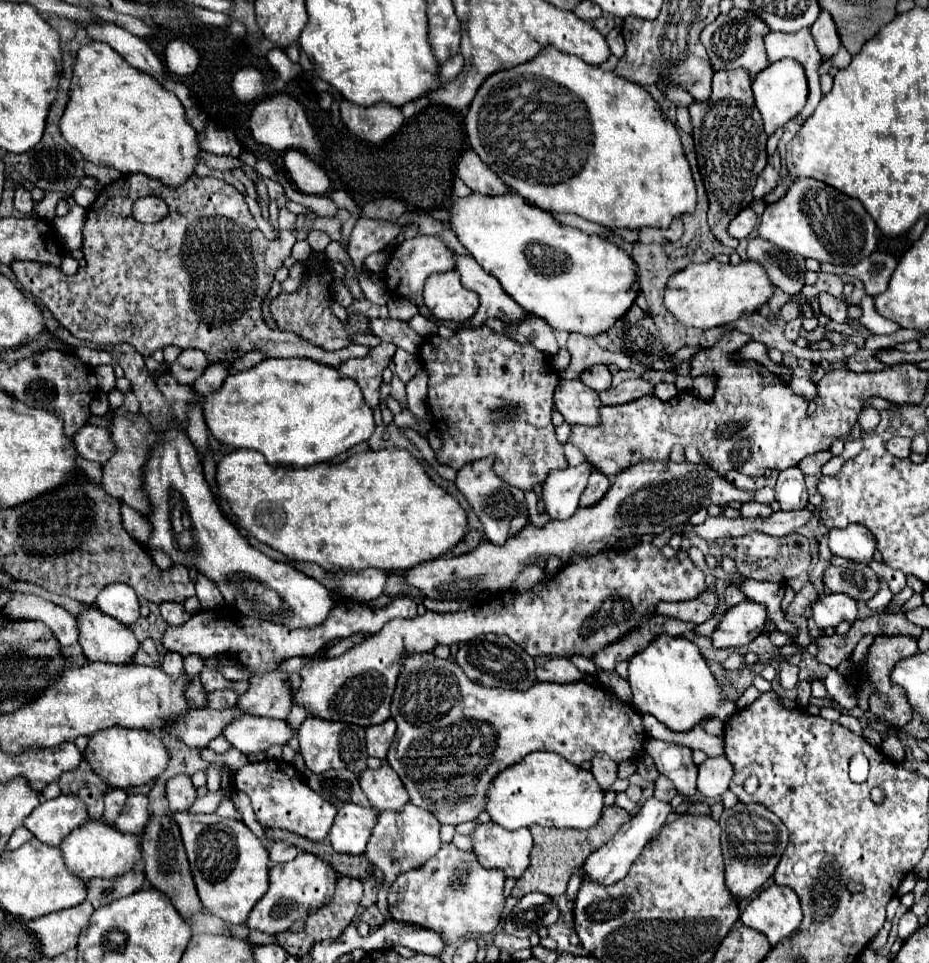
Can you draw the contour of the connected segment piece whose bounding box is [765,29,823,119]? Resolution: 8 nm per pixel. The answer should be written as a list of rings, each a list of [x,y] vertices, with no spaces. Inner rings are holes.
[[[803,29],[797,33],[769,33],[765,37],[765,49],[769,55],[769,63],[775,63],[783,57],[791,57],[803,65],[809,81],[809,99],[799,115],[807,119],[817,109],[817,103],[823,97],[819,87],[819,65],[823,57],[815,47],[815,39],[811,39],[811,31]]]

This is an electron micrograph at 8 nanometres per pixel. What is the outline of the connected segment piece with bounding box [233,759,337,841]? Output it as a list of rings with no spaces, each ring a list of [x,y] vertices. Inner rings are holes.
[[[249,761],[241,769],[233,771],[233,785],[237,791],[249,795],[255,817],[263,829],[285,829],[311,841],[323,841],[333,825],[337,809],[315,795],[315,791],[295,775],[295,767],[287,761]]]

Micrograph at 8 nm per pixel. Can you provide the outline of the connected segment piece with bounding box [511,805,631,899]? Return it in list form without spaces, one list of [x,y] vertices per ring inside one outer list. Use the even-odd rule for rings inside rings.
[[[613,805],[613,807],[605,807],[603,811],[603,817],[599,819],[599,823],[587,831],[577,831],[577,829],[551,829],[551,827],[531,827],[531,835],[533,835],[533,851],[531,851],[531,865],[529,869],[525,871],[523,877],[519,877],[517,885],[513,887],[511,895],[521,899],[525,897],[527,893],[543,893],[547,897],[559,897],[565,893],[565,887],[571,879],[571,875],[585,863],[585,859],[595,851],[599,849],[603,843],[607,843],[607,839],[611,839],[619,827],[623,823],[627,823],[627,819],[631,819],[631,815]]]

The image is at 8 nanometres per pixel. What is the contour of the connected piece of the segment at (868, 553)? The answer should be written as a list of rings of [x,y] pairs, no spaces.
[[[847,525],[845,529],[831,529],[829,531],[829,549],[833,555],[857,561],[857,563],[869,563],[873,561],[875,553],[875,537],[867,527],[863,525]]]

